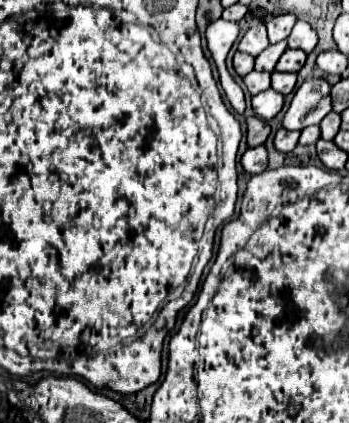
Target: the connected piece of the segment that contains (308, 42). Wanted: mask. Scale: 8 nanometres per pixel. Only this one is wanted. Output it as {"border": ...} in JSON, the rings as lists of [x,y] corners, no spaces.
{"border":[[[298,20],[296,26],[294,26],[294,30],[292,30],[292,34],[288,36],[288,46],[304,50],[306,54],[310,54],[316,44],[318,44],[318,36],[312,30],[312,26],[308,22]]]}

